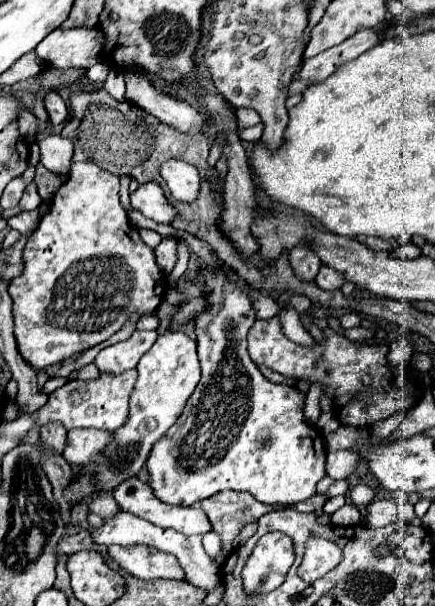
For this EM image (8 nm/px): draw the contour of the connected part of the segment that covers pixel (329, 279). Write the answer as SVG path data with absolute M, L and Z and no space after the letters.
M326 265L320 267L320 273L318 273L318 277L316 277L316 285L318 285L320 289L336 291L336 289L342 287L342 283L344 283L344 279L342 279L342 275L338 275L338 271L334 271L334 269L326 267Z

